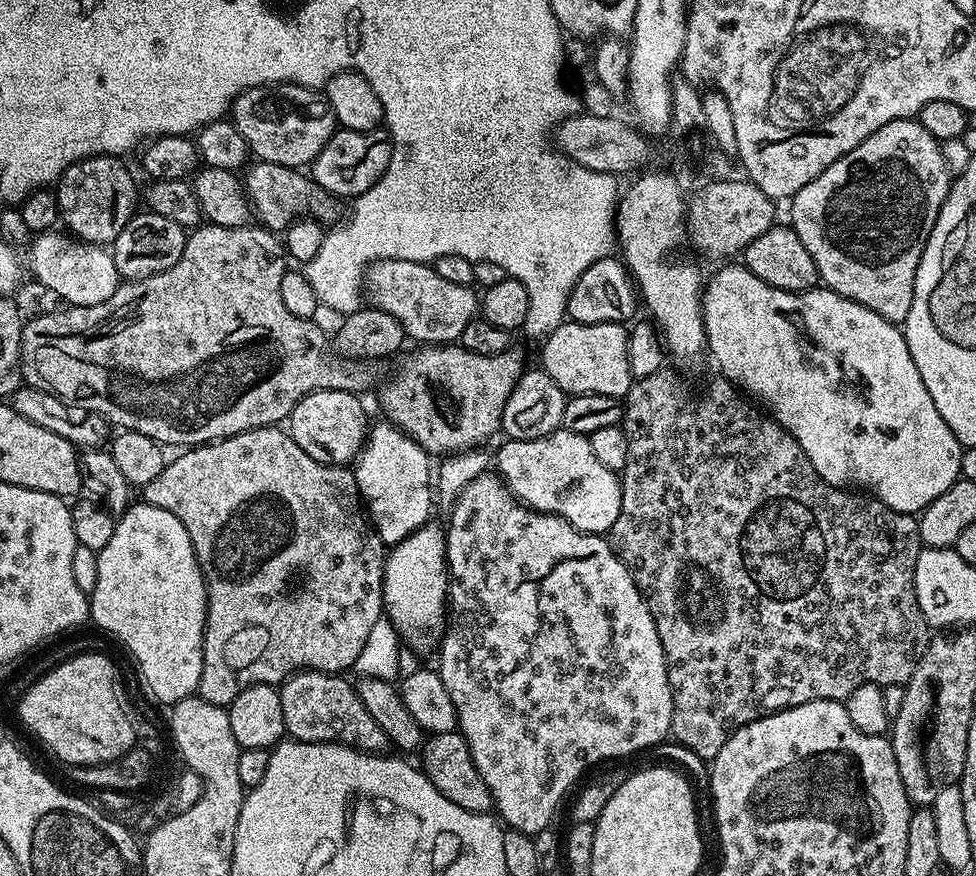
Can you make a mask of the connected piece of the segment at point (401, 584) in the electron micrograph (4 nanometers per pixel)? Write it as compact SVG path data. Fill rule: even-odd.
M435 522L423 524L414 534L410 534L402 542L391 545L384 557L384 611L401 641L408 644L416 652L424 652L427 648L435 649L444 637L446 609L448 606L448 542L446 532Z

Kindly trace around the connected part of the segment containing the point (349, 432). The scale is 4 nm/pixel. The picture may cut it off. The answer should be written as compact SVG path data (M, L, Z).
M320 388L306 394L294 406L286 421L287 431L314 458L323 464L348 466L359 456L370 427L370 419L364 413L364 404L354 392Z

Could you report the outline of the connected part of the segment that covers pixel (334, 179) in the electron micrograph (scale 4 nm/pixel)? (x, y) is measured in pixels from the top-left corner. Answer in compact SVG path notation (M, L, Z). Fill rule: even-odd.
M383 127L369 132L340 128L322 146L322 154L310 165L310 175L322 190L332 196L355 198L366 194L386 174L386 166L394 163L394 140ZM348 196L348 197L347 197Z

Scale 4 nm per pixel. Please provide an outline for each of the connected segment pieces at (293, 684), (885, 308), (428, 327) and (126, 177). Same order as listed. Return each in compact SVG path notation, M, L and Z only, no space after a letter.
M294 672L279 685L282 698L284 731L293 740L307 744L345 744L360 752L380 754L389 747L386 734L374 718L370 718L353 681L335 672Z
M919 119L886 122L882 130L874 130L870 138L858 142L854 150L835 160L826 170L822 170L822 174L818 174L814 182L806 182L806 186L802 186L802 190L798 190L790 200L790 205L792 204L790 227L796 231L798 238L802 238L802 246L806 246L810 258L814 258L816 275L822 281L823 287L838 293L842 298L850 298L866 306L866 310L874 310L874 314L882 314L882 318L897 326L903 325L904 319L910 314L910 306L914 302L914 278L918 270L918 262L922 258L922 250L934 230L934 222L946 202L948 189L952 187L954 179L953 173L948 173L948 160L940 153L940 148L942 148L941 141L936 140L934 134L930 134L930 130L926 130L926 126L920 124Z
M378 260L369 264L364 277L366 300L402 322L405 337L421 345L450 344L459 341L462 330L478 316L478 296L467 284L450 282L435 272L432 264L405 260Z
M91 156L74 162L56 181L54 195L59 219L77 240L111 246L118 234L122 234L126 222L137 215L138 188L136 192L136 180L124 163L119 156Z

